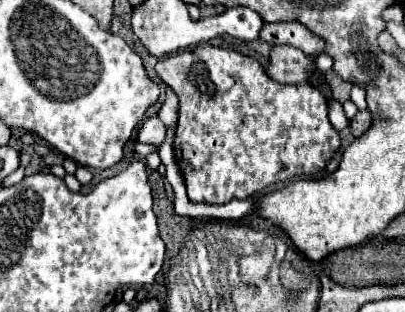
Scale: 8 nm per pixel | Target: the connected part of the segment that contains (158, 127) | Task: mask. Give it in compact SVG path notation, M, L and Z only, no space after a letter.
M154 115L150 119L146 119L138 131L138 137L136 137L138 143L144 143L144 145L154 145L156 149L160 149L160 145L166 141L166 129L162 125L162 121Z

